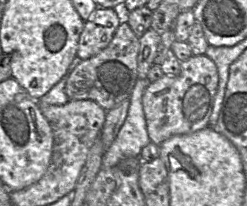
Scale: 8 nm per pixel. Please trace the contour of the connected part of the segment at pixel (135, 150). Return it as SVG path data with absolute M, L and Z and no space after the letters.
M137 79L124 124L120 128L114 142L104 152L101 168L112 168L121 160L139 157L142 149L150 143L142 106L142 97L149 82Z

